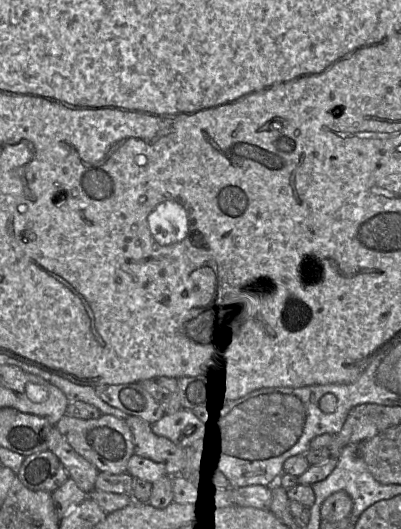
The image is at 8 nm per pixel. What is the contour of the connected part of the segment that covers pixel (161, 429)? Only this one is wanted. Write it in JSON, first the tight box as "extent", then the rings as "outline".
{"extent":[150,409,197,446],"outline":[[[179,409],[172,414],[164,414],[150,425],[154,434],[167,438],[179,446],[182,440],[193,434],[196,424],[197,420],[192,410]]]}

